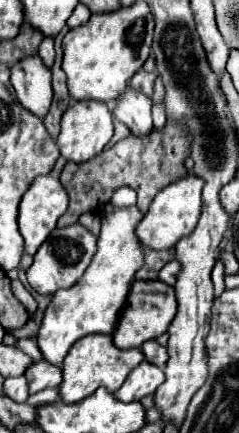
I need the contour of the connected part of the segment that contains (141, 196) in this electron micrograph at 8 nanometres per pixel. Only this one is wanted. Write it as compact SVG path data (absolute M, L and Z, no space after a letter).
M167 122L161 130L151 130L145 138L129 136L109 150L103 150L93 162L73 164L67 162L61 172L61 184L69 194L69 208L59 218L57 226L71 226L79 222L79 216L85 212L97 212L101 206L109 204L115 190L121 186L129 186L137 192L137 208L145 214L151 200L159 190L185 178L189 172L183 166L183 160L189 156L189 142L185 142L185 134L179 122Z

